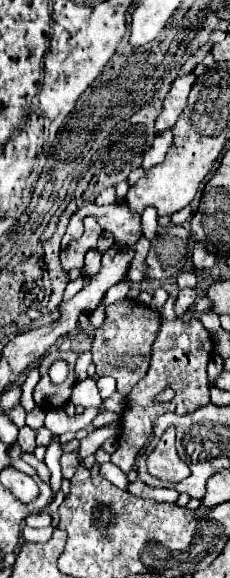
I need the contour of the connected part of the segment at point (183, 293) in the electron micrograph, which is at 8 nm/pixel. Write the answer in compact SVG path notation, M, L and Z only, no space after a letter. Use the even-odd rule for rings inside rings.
M183 288L183 290L179 290L177 302L175 302L175 312L177 312L177 316L185 314L185 310L195 304L195 300L197 300L197 288Z

